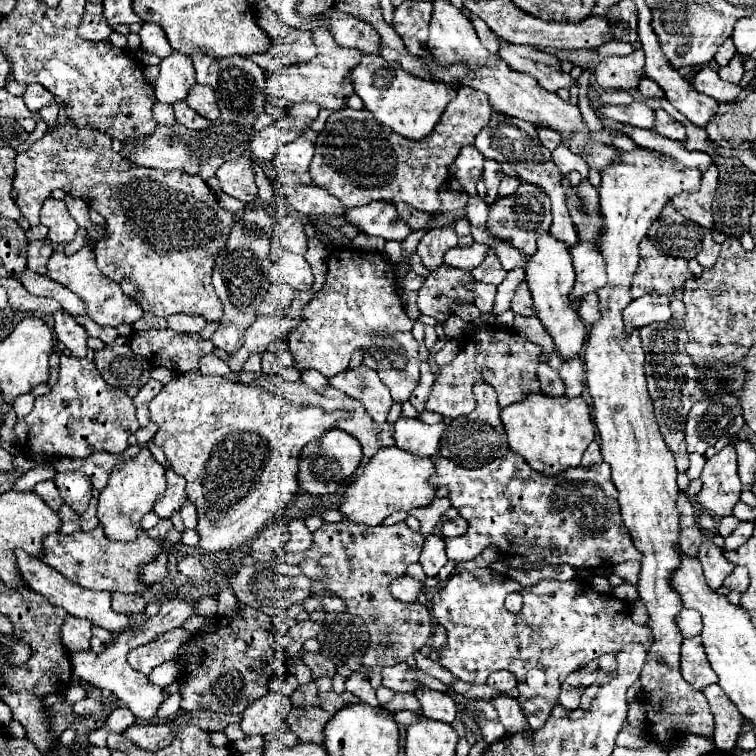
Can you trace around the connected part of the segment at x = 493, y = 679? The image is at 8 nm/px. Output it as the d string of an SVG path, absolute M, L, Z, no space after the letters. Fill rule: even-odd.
M497 670L497 672L493 672L493 674L487 678L487 684L493 686L493 688L497 688L497 690L501 690L501 692L507 692L507 690L511 690L511 688L517 686L515 676L513 676L511 672L507 672L507 670Z

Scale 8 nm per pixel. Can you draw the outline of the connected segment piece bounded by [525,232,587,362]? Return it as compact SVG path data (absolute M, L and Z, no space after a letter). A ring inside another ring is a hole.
M545 232L539 238L537 252L527 262L525 272L527 272L529 290L531 290L531 296L533 296L535 316L539 318L543 328L551 334L553 344L555 344L555 352L559 354L559 358L563 362L575 358L583 350L587 330L585 330L583 320L579 318L577 310L573 308L573 304L569 300L571 288L575 284L575 270L573 270L573 264L571 264L571 254L549 232Z

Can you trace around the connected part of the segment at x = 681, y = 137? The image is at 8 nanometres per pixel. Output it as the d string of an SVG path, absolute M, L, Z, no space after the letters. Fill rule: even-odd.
M657 108L655 114L657 114L657 118L655 118L655 130L657 130L661 136L665 136L665 138L669 138L669 140L685 142L685 138L687 138L685 128L683 128L677 120L673 120L663 108Z

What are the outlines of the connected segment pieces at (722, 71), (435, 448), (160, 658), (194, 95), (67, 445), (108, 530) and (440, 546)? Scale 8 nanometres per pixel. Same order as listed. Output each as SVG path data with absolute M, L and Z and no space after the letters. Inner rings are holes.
M735 56L735 58L731 60L731 64L727 64L725 68L719 68L719 76L721 76L721 80L725 80L725 82L739 84L741 78L743 78L743 62Z
M399 418L395 422L395 442L401 450L407 450L415 456L435 456L439 454L439 444L445 424L425 424L419 418Z
M175 628L169 630L165 634L161 634L155 642L135 648L129 652L127 660L129 666L137 672L143 672L145 676L149 676L153 672L153 668L157 668L159 664L171 660L171 656L175 656L175 652L187 642L191 640L191 634L185 632L183 628Z
M195 84L195 88L191 88L191 96L187 96L187 104L201 114L207 120L217 120L219 118L219 106L217 106L217 98L211 86L201 86Z
M65 354L59 364L59 382L49 394L39 396L31 414L19 418L15 426L17 440L25 452L75 458L87 458L93 452L123 452L127 438L137 430L139 424L131 396L111 388L91 360L75 360Z
M141 448L137 458L123 464L123 468L117 468L109 476L109 484L101 490L97 516L101 526L105 528L105 536L111 540L123 540L123 542L137 540L141 518L153 510L155 502L163 496L165 488L167 488L165 468L153 458L153 454L147 448Z
M427 536L425 538L425 544L423 544L423 552L421 552L421 558L419 558L419 564L423 566L425 574L431 578L431 576L437 576L439 570L447 564L447 556L445 556L445 542L441 536Z

